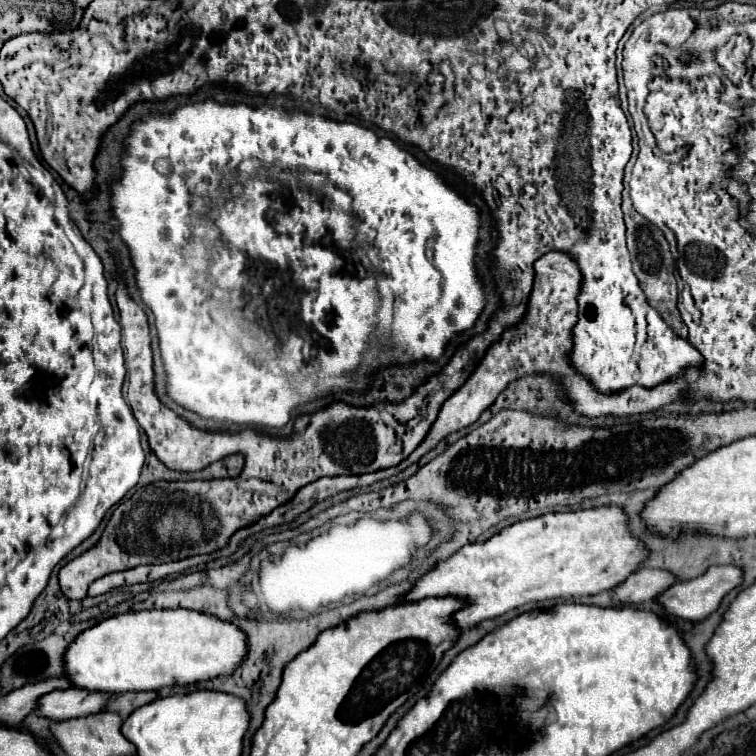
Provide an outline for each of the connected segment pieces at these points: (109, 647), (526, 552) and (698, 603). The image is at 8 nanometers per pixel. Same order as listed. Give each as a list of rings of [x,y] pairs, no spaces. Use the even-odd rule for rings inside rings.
[[[190,609],[130,611],[104,619],[84,631],[66,651],[66,675],[72,685],[92,691],[126,693],[188,685],[236,671],[248,643],[244,631],[228,621]]]
[[[618,505],[592,507],[582,511],[566,513],[546,513],[536,519],[526,519],[502,529],[498,535],[486,543],[470,543],[454,553],[448,561],[442,561],[426,573],[414,589],[406,595],[406,601],[418,601],[424,597],[466,597],[468,607],[454,615],[454,621],[462,631],[472,625],[504,615],[510,609],[516,609],[530,601],[546,599],[566,599],[578,595],[594,595],[606,589],[614,589],[624,577],[630,577],[646,559],[648,547],[628,531],[628,515]]]
[[[712,565],[704,575],[684,581],[684,583],[676,583],[672,585],[668,591],[664,591],[660,595],[660,603],[666,607],[666,611],[670,615],[682,617],[686,621],[702,621],[704,617],[708,617],[710,613],[714,613],[720,605],[720,601],[742,583],[742,569],[736,565]]]

